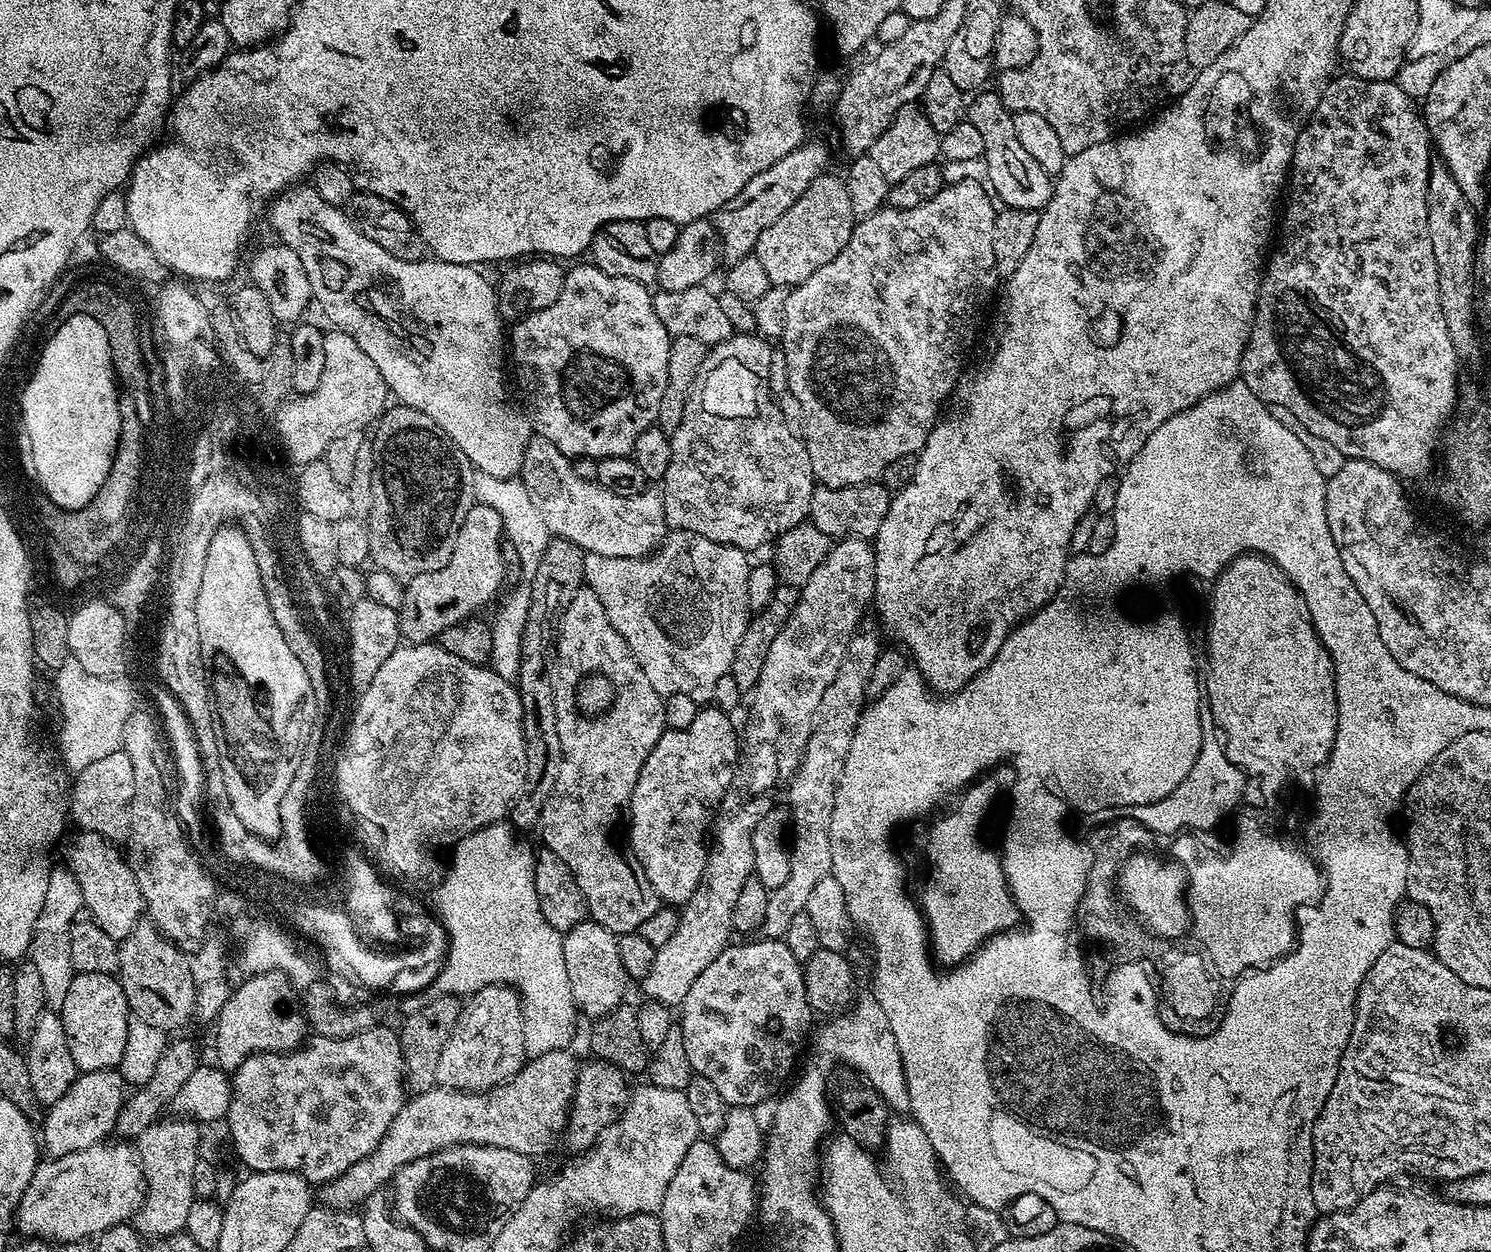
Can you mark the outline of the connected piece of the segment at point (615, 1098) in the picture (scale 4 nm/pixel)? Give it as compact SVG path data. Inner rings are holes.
M592 1058L589 1064L581 1063L577 1067L576 1085L566 1125L566 1137L568 1136L570 1147L591 1149L601 1139L608 1125L618 1119L628 1105L630 1087L628 1088L627 1079L629 1080L629 1077L624 1069L601 1058Z

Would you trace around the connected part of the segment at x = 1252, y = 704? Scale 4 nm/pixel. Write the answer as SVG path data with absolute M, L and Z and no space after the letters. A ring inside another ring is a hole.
M1245 554L1236 557L1219 576L1215 577L1212 586L1212 601L1208 604L1208 680L1206 676L1202 684L1202 692L1210 702L1210 714L1226 758L1230 758L1234 766L1241 768L1241 766L1250 766L1250 752L1270 752L1276 760L1284 760L1292 768L1296 768L1294 777L1297 777L1300 772L1305 772L1303 769L1311 767L1312 764L1319 762L1327 764L1332 756L1332 747L1338 730L1336 671L1332 665L1332 655L1324 649L1316 627L1312 625L1308 607L1300 596L1300 591L1281 572L1279 566L1272 563L1268 557L1259 554Z

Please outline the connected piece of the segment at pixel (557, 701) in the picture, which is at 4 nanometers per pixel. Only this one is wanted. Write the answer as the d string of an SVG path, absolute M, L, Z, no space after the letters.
M581 586L578 594L574 594L574 598L570 598L570 606L566 606L558 625L554 704L555 717L558 718L559 745L564 751L564 760L560 763L554 790L548 796L548 801L544 803L544 809L540 812L538 833L540 832L541 838L544 839L543 847L558 854L558 858L562 858L562 862L566 862L566 866L570 866L570 870L588 903L589 917L597 920L602 926L606 926L606 930L617 934L635 932L640 929L642 922L646 922L646 918L650 918L650 914L654 914L654 910L662 907L660 895L656 893L654 886L650 886L650 878L646 878L646 870L642 870L638 858L632 853L632 841L628 838L630 823L628 811L634 794L634 786L638 782L638 774L642 774L642 766L646 762L646 758L650 758L650 750L654 750L658 738L666 730L664 697L658 694L658 690L654 690L654 686L650 686L650 678L646 678L646 674L642 674L642 666L638 666L626 638L622 638L622 634L618 634L618 630L614 630L610 618L606 618L606 606L602 606L598 594L594 594L594 590L587 586Z

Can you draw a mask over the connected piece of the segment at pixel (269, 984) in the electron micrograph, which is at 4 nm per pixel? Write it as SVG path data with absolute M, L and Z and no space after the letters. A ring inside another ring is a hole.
M281 972L249 975L232 989L229 1000L216 1016L216 1060L225 1070L234 1070L257 1050L291 1050L305 1043L306 1019L298 1003L293 981Z

